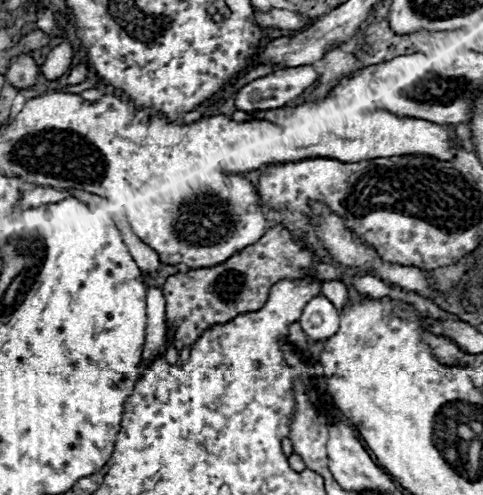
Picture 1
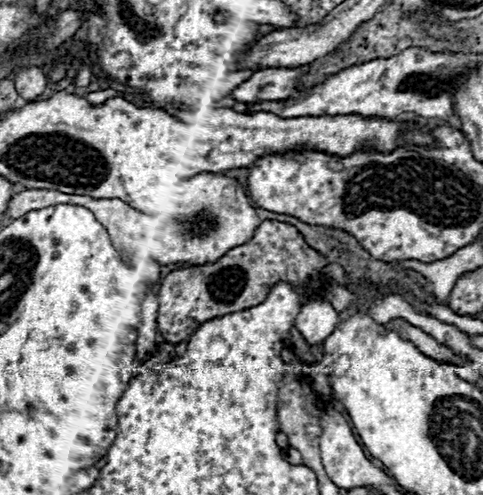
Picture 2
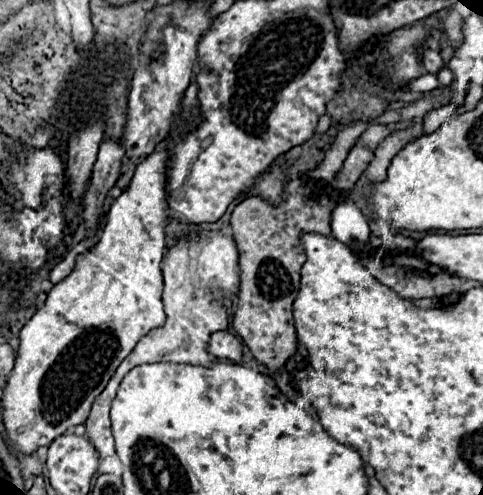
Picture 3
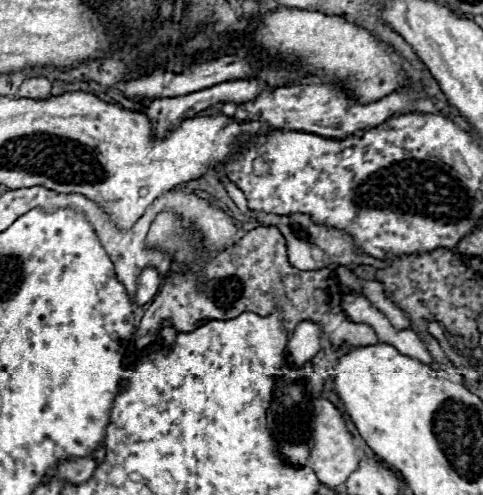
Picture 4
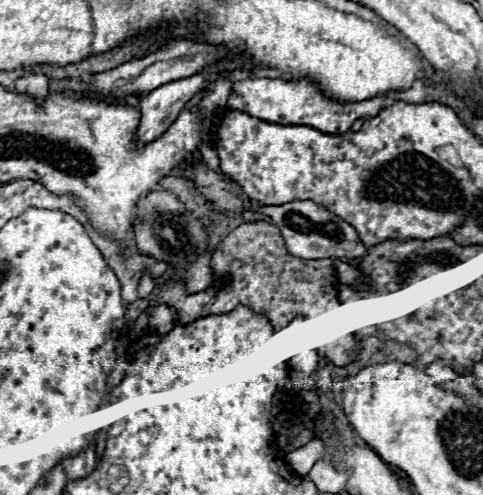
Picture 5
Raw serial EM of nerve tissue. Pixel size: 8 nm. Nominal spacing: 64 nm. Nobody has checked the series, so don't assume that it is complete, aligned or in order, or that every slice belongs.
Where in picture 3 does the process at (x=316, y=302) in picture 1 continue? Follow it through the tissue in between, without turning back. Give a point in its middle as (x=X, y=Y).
(x=349, y=223)

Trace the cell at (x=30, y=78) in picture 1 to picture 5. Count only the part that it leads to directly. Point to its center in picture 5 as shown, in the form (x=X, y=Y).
(x=38, y=87)

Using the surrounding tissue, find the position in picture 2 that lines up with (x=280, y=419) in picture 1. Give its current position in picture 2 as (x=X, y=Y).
(x=277, y=417)

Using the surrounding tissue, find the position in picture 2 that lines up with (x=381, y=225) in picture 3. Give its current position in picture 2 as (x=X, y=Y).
(x=326, y=358)

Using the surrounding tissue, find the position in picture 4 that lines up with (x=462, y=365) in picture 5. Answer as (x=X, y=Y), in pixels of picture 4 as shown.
(x=460, y=358)

